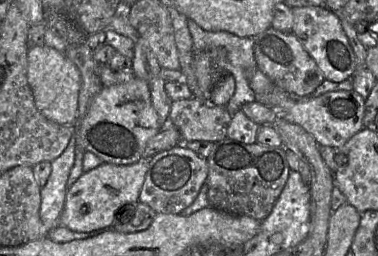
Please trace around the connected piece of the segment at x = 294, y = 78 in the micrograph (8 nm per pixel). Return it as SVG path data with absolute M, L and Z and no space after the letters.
M270 26L261 34L253 37L253 39L258 69L289 94L295 97L310 96L325 80L322 71L314 59L308 54L300 40L292 32L281 32Z

